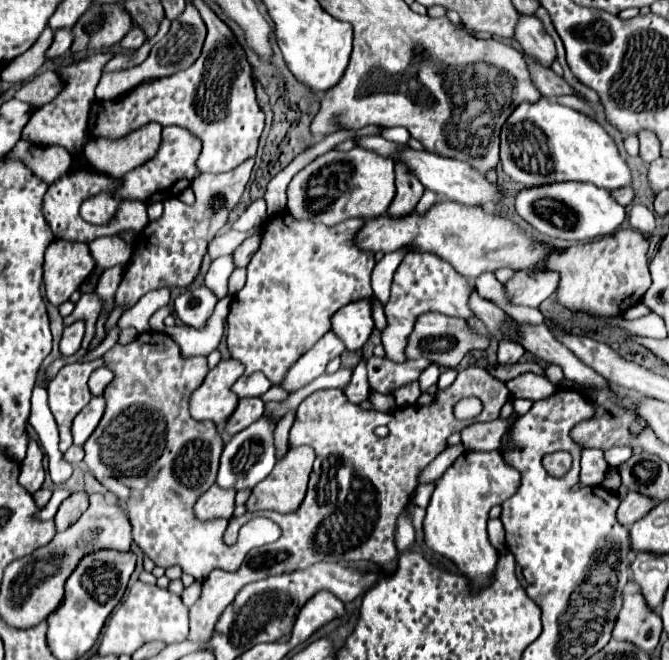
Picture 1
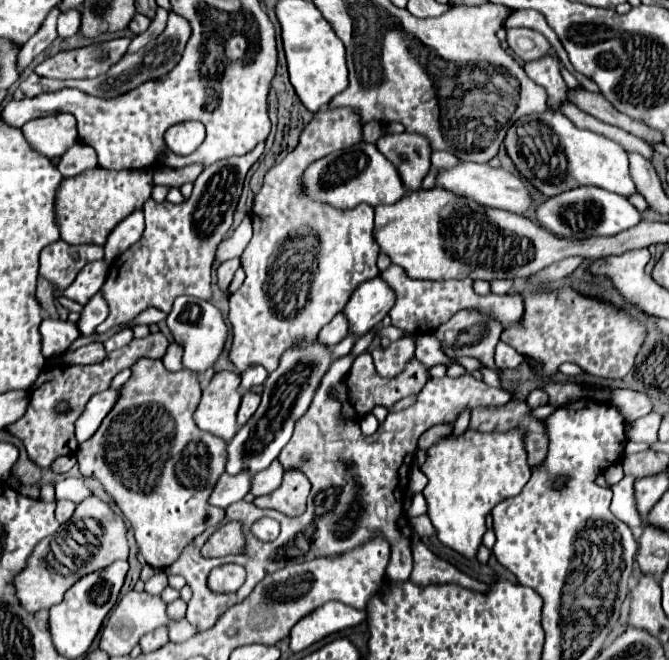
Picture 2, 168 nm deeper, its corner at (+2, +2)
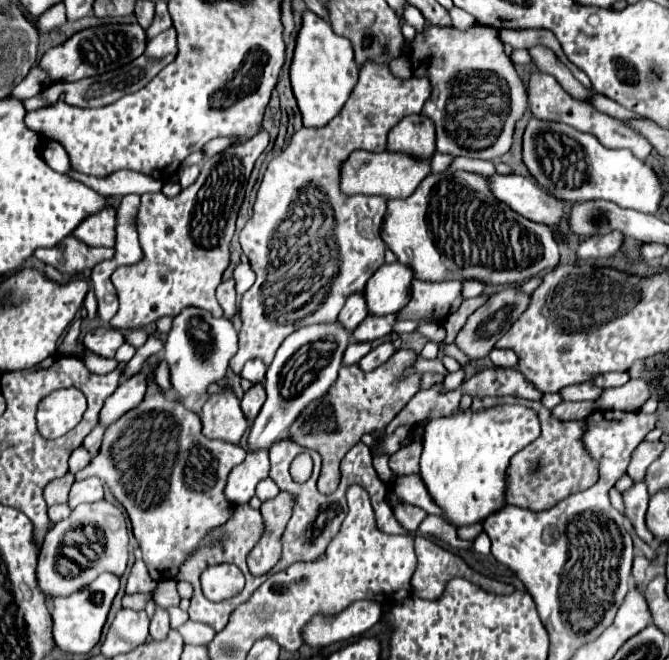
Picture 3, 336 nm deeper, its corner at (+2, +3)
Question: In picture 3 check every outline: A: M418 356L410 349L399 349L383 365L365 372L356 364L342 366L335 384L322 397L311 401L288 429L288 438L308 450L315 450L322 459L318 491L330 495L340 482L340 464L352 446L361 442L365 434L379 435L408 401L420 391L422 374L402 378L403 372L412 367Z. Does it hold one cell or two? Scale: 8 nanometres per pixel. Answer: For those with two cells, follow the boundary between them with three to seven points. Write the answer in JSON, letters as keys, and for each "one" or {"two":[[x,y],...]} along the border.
{"A":"one"}

